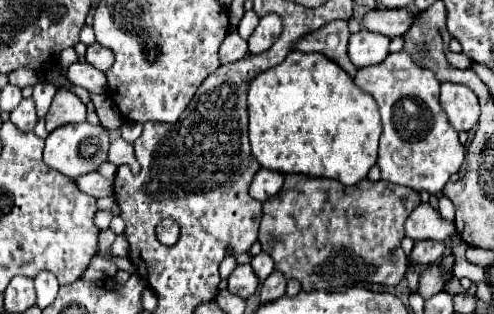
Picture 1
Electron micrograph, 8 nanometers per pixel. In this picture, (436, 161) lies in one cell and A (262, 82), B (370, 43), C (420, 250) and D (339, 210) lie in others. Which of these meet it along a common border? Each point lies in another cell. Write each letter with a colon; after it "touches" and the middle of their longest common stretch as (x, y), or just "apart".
A: touches (379, 114)
B: touches (375, 64)
C: apart
D: touches (400, 184)

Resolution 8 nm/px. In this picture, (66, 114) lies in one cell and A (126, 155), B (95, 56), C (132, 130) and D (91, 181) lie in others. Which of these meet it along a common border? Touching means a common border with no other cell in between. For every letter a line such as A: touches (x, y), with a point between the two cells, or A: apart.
A: apart
B: apart
C: apart
D: apart

